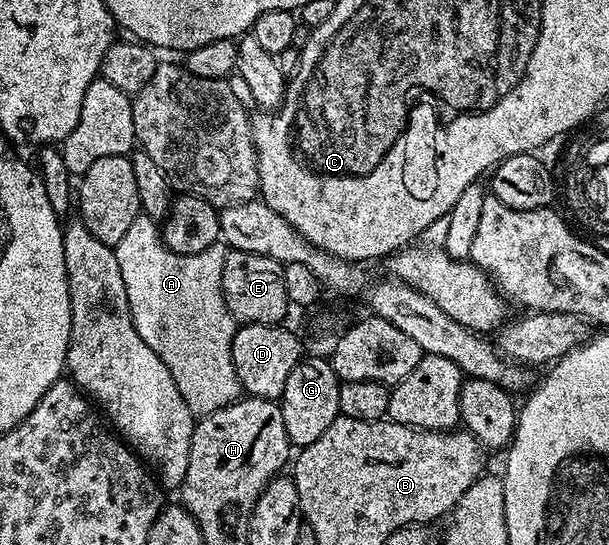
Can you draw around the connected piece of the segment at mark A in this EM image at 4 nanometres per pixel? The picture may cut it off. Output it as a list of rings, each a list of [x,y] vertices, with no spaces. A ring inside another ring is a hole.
[[[142,212],[130,223],[130,228],[122,232],[122,240],[118,240],[114,249],[118,268],[122,272],[122,284],[126,284],[134,328],[138,328],[138,336],[142,336],[144,343],[158,352],[162,364],[170,368],[170,376],[174,376],[174,384],[178,384],[178,392],[182,392],[182,400],[186,400],[193,415],[213,414],[215,410],[237,401],[242,391],[234,372],[232,341],[238,323],[230,316],[222,292],[225,247],[217,244],[206,248],[206,252],[176,254],[162,240],[162,230],[157,219]]]

